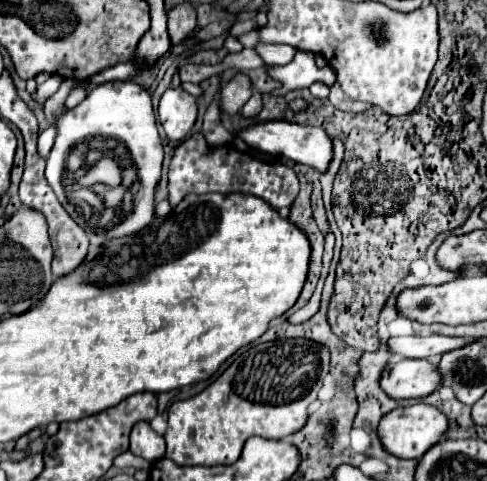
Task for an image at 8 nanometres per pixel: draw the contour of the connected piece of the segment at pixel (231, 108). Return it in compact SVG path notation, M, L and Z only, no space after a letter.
M237 72L221 92L221 108L227 110L229 114L235 114L237 110L243 108L243 104L251 98L251 94L253 94L251 78L247 78L247 74L243 72Z

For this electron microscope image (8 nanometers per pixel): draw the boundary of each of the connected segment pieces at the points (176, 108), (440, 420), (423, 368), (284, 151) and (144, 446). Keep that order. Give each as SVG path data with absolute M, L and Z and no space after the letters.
M173 88L161 96L159 122L169 140L173 142L183 140L185 134L193 128L195 118L197 118L197 104L189 92Z
M415 404L407 408L395 408L389 414L385 414L377 426L377 436L389 454L397 458L419 460L429 446L437 444L443 438L445 430L447 430L447 418L443 416L443 412L439 412L429 404Z
M395 360L385 366L379 386L393 400L419 398L439 388L439 372L429 360Z
M267 120L257 122L253 126L247 126L237 132L237 136L247 142L253 150L259 150L263 154L269 154L273 158L289 158L293 162L301 162L307 166L313 166L319 172L325 172L333 152L331 152L331 138L325 134L323 128L313 126L301 126L287 120Z
M139 422L131 432L131 448L135 456L149 462L161 460L165 456L166 444L163 436L158 435L147 422Z

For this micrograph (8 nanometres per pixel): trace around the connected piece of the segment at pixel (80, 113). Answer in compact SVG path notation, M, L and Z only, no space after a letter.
M107 82L101 86L95 86L81 104L77 104L73 110L65 112L65 116L61 116L57 120L57 138L55 138L55 144L47 158L45 178L47 178L49 186L55 190L57 198L67 208L69 208L69 204L65 202L65 192L63 192L63 184L61 184L61 172L65 168L67 154L69 154L71 146L87 140L89 136L97 136L97 134L105 134L105 136L121 140L129 148L129 154L131 154L133 162L137 164L137 174L139 174L139 192L137 192L133 212L127 214L127 218L121 224L113 226L111 230L105 230L105 236L115 238L115 236L135 234L135 232L143 230L153 218L153 210L155 210L153 192L159 182L161 164L163 164L163 146L161 146L159 132L157 132L157 122L153 116L149 92L135 82Z

